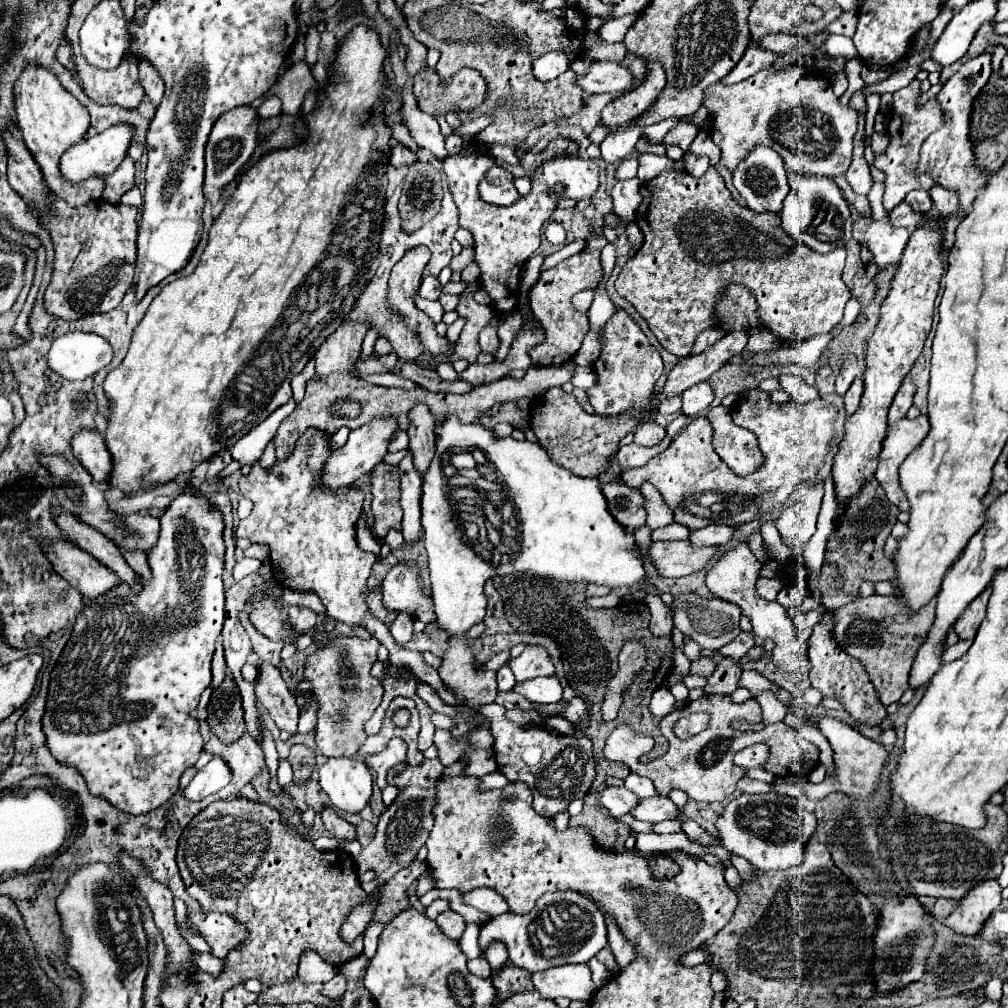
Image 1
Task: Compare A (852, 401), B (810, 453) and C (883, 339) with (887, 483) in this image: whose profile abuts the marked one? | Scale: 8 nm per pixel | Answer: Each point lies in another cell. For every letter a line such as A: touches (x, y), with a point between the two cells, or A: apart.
A: apart
B: apart
C: touches (880, 449)

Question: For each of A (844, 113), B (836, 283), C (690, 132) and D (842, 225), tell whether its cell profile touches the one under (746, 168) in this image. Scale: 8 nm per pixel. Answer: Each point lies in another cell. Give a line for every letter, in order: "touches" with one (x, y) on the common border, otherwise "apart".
A: touches (768, 147)
B: touches (761, 212)
C: apart
D: touches (786, 194)

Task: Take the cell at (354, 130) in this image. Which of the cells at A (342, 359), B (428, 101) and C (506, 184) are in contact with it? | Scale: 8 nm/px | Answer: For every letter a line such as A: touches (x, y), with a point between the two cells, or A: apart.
A: touches (330, 334)
B: apart
C: apart

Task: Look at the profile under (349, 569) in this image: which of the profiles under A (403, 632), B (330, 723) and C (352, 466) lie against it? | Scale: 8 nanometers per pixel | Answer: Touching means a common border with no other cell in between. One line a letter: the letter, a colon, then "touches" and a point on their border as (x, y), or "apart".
A: touches (394, 638)
B: touches (377, 640)
C: touches (319, 479)

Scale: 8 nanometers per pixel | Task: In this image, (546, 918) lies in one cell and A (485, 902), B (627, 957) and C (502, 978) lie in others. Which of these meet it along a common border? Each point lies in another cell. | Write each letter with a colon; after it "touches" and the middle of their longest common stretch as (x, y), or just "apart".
A: touches (500, 914)
B: touches (606, 929)
C: touches (519, 967)

